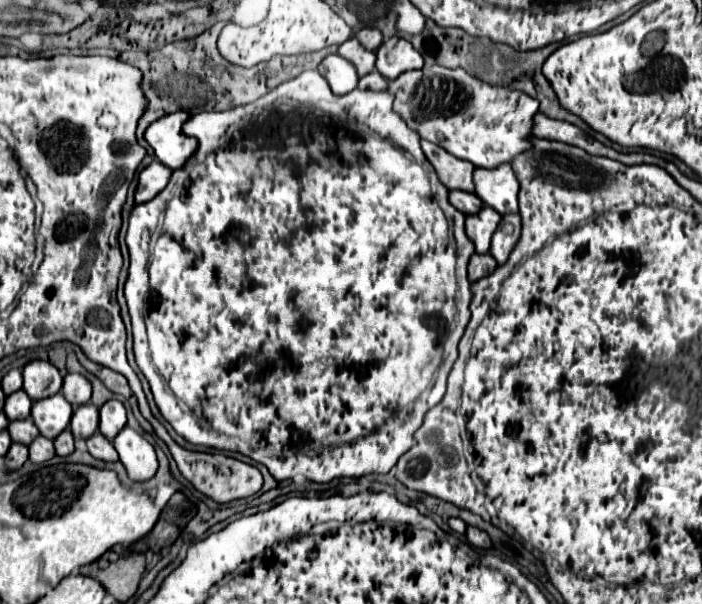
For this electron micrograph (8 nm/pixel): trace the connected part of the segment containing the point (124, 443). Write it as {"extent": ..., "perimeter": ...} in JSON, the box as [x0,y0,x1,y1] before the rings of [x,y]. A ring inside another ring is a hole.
{"extent":[114,428,158,480],"perimeter":[[[122,428],[114,438],[114,448],[120,454],[120,462],[126,466],[132,480],[150,480],[158,470],[154,446],[132,428]]]}

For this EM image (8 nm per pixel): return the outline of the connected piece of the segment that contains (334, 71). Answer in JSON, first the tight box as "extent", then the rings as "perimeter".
{"extent":[318,54,358,94],"perimeter":[[[338,54],[326,56],[320,62],[318,70],[328,80],[328,84],[330,84],[334,94],[348,94],[358,84],[358,74],[356,74],[354,64],[350,64],[350,60],[342,58]]]}

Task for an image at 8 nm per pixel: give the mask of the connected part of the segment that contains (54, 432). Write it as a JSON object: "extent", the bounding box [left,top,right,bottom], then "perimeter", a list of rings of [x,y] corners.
{"extent":[32,392,72,438],"perimeter":[[[60,392],[32,404],[32,420],[46,438],[56,438],[70,424],[70,418],[72,406]]]}

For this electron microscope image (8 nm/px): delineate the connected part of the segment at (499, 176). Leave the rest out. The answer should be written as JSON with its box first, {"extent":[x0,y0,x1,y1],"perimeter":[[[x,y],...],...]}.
{"extent":[474,164,518,214],"perimeter":[[[502,164],[498,168],[476,168],[474,170],[476,196],[496,212],[514,214],[518,212],[518,178],[510,164]]]}

